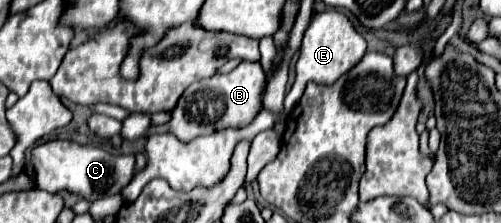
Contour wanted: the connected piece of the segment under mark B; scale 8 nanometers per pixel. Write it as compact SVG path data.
M243 60L233 72L207 78L203 82L191 84L173 110L173 118L167 124L167 130L173 132L181 142L191 142L197 136L211 134L223 128L245 128L249 126L259 112L263 110L267 78L259 62Z

